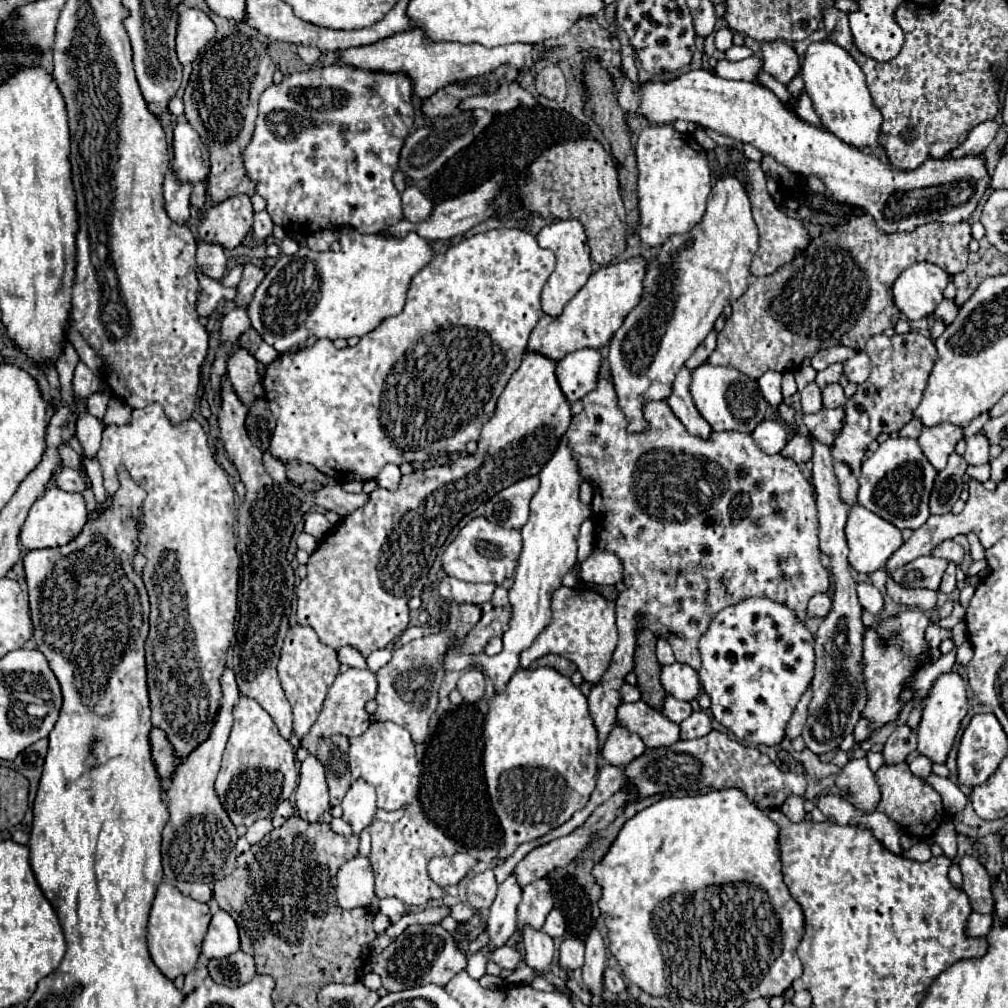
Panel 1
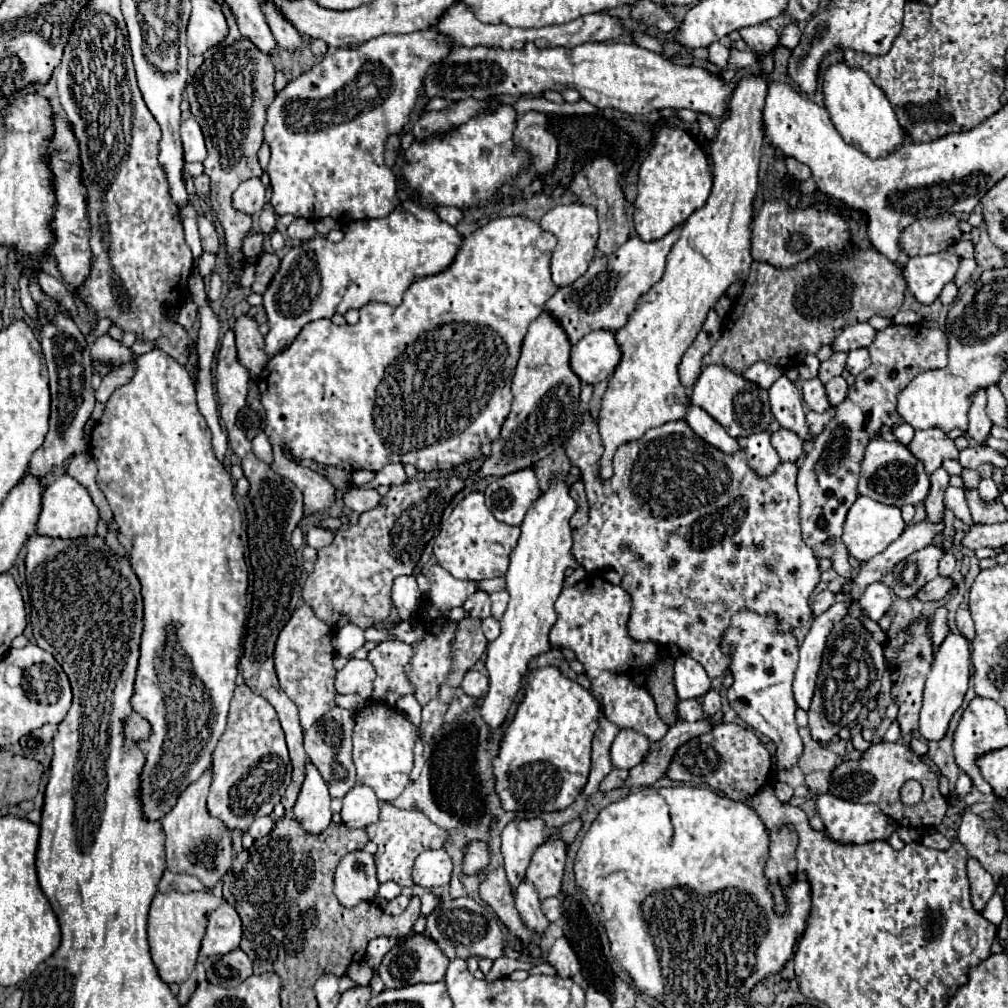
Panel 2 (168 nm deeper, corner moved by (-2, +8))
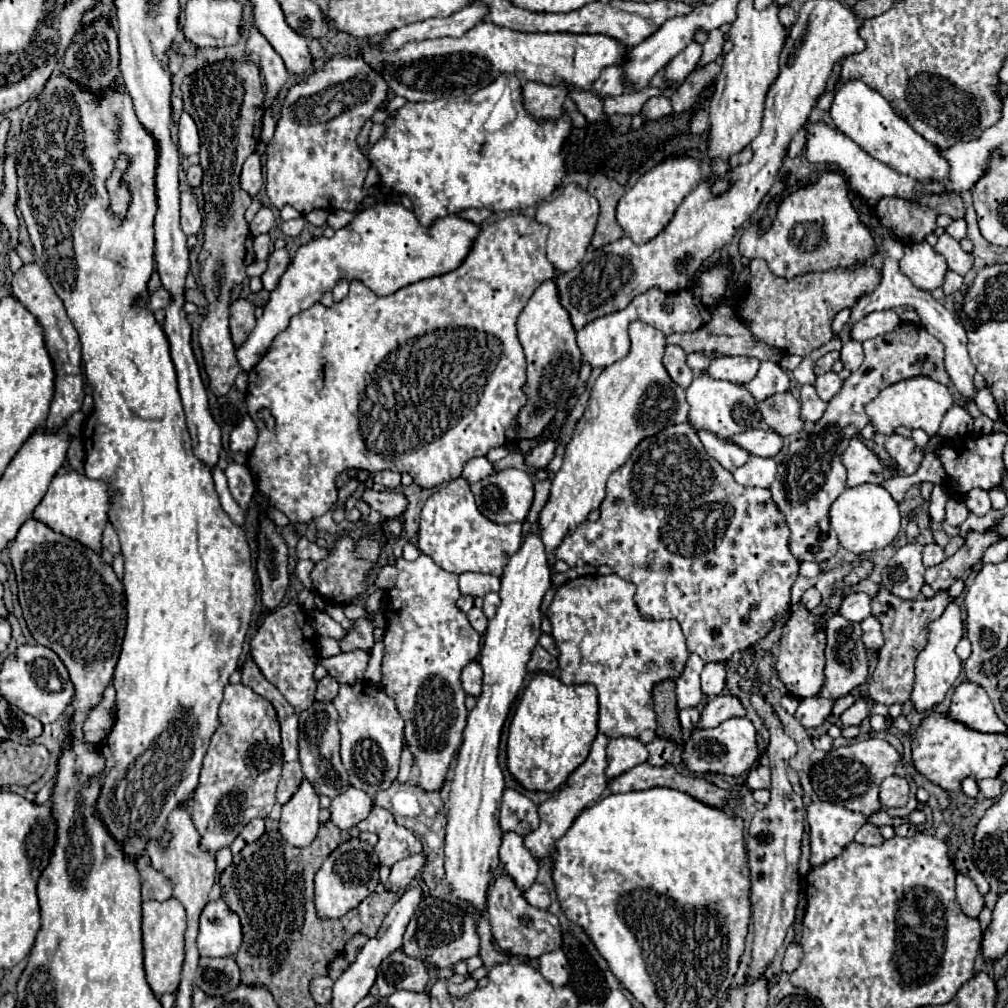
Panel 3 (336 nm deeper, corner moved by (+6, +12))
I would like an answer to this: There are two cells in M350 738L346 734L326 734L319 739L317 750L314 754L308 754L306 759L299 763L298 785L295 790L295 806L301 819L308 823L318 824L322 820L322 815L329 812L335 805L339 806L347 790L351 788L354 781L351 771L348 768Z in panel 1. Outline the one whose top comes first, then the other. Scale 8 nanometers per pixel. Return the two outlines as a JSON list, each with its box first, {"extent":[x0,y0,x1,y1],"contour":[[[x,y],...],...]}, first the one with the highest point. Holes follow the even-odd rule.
[{"extent":[314,734,354,807],"contour":[[[326,734],[319,739],[314,755],[325,772],[332,807],[339,806],[354,781],[348,768],[350,738],[346,734]]]},{"extent":[295,754,332,824],"contour":[[[308,754],[306,759],[299,763],[298,785],[295,790],[295,806],[301,819],[308,823],[318,824],[322,820],[322,815],[332,808],[328,795],[328,786],[325,778],[323,765],[317,760],[314,754]]]}]

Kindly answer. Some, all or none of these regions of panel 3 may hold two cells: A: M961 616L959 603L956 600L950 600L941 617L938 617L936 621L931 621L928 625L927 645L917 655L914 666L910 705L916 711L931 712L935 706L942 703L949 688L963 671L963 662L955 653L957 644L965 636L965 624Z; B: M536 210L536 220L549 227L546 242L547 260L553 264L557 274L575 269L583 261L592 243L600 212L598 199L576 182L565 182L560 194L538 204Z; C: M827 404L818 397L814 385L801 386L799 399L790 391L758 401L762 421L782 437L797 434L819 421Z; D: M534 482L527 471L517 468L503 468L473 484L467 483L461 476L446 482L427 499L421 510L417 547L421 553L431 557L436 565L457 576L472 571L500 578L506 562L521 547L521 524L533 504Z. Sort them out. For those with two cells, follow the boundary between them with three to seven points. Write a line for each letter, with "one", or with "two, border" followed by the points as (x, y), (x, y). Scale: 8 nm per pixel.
A: one
B: one
C: two, border (799, 399), (799, 417), (807, 426)
D: two, border (470, 484), (469, 488), (476, 508), (490, 520), (499, 524), (513, 521), (522, 523)

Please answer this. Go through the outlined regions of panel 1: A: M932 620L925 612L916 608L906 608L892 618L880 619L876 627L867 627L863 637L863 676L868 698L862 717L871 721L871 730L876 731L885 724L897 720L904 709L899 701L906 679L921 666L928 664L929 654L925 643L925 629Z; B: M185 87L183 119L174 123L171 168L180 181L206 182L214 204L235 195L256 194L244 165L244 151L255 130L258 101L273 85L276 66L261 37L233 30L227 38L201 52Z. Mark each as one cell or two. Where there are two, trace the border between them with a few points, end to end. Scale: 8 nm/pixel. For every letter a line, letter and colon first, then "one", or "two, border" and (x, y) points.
A: one
B: two, border (183, 120), (199, 135), (200, 140), (208, 151), (208, 173), (204, 179), (205, 181)

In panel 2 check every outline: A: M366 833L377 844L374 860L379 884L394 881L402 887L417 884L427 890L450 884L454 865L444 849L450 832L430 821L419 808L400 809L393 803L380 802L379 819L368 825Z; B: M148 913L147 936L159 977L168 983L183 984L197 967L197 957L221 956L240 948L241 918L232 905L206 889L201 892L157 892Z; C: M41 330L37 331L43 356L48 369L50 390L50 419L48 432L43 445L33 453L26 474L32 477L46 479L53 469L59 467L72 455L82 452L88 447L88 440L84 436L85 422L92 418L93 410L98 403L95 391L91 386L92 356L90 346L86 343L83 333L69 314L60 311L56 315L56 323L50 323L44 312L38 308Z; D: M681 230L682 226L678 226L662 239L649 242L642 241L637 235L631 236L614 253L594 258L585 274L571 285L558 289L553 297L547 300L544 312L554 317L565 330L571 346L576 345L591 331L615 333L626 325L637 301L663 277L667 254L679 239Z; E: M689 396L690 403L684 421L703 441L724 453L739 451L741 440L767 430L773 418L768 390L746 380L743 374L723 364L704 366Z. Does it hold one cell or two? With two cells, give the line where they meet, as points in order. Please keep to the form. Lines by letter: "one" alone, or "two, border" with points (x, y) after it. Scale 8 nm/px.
A: two, border (443, 848), (430, 847), (423, 850), (416, 857), (412, 867), (412, 880), (415, 883)
B: two, border (222, 900), (207, 917), (205, 932), (199, 947), (201, 955)
C: one
D: one
E: two, border (690, 403), (704, 409), (730, 436), (741, 439)

